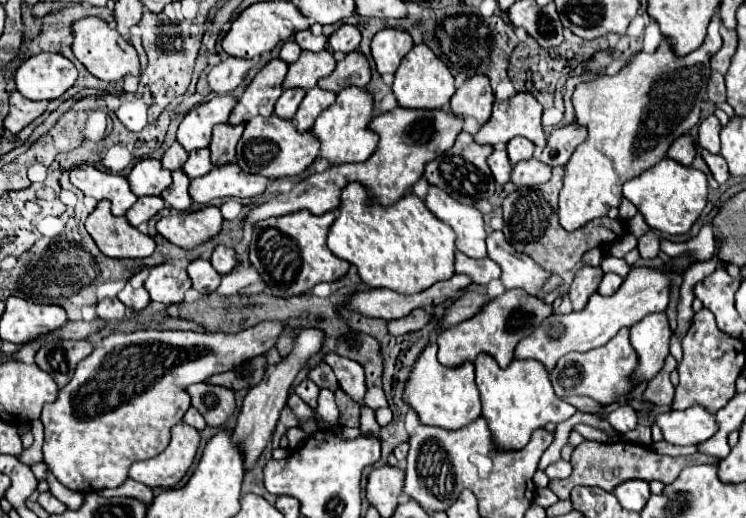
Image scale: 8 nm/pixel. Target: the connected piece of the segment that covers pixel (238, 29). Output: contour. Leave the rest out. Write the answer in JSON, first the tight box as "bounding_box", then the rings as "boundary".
{"bounding_box":[222,2,310,58],"boundary":[[[256,2],[242,10],[232,22],[228,34],[222,40],[222,48],[224,52],[236,58],[254,58],[264,52],[270,52],[278,42],[284,42],[292,38],[298,30],[306,28],[310,28],[310,24],[292,2]]]}

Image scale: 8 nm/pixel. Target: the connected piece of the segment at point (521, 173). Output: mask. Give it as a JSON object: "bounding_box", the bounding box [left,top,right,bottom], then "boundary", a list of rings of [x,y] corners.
{"bounding_box":[512,158,552,186],"boundary":[[[530,158],[526,162],[518,162],[512,170],[512,182],[516,186],[538,186],[546,180],[550,180],[552,166],[542,166],[538,158]]]}

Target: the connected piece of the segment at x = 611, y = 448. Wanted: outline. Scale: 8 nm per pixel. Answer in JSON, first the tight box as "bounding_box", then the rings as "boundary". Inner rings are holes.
{"bounding_box":[548,442,718,500],"boundary":[[[582,442],[572,452],[572,460],[570,460],[572,474],[570,474],[570,478],[550,480],[548,488],[560,500],[566,500],[566,498],[570,498],[570,492],[572,492],[574,486],[598,486],[598,488],[610,492],[618,484],[622,484],[622,482],[626,482],[630,478],[640,478],[640,480],[646,480],[646,482],[660,480],[662,484],[670,484],[672,480],[676,480],[676,476],[680,474],[680,470],[684,470],[686,466],[706,464],[706,462],[718,462],[718,458],[704,456],[704,454],[692,454],[692,456],[676,456],[676,458],[672,458],[672,456],[656,454],[648,446],[638,446],[638,444],[630,444],[630,442],[608,442],[608,444]]]}

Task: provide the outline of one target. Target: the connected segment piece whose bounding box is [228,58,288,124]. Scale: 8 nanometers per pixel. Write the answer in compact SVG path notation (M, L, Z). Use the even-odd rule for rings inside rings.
M280 58L270 60L264 68L258 70L258 74L252 78L252 82L246 86L242 98L234 106L230 114L230 124L246 122L254 116L268 116L274 112L274 104L282 94L282 82L286 76L288 64Z

